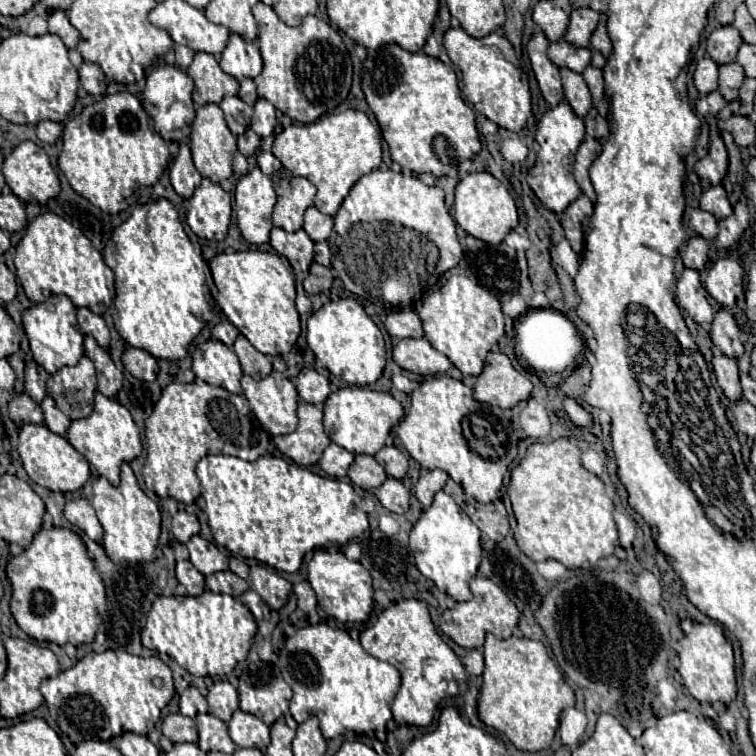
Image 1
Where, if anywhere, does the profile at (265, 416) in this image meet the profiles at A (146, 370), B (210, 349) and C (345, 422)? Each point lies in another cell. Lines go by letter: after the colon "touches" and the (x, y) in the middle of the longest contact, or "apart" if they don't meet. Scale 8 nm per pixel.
A: apart
B: touches (240, 384)
C: apart

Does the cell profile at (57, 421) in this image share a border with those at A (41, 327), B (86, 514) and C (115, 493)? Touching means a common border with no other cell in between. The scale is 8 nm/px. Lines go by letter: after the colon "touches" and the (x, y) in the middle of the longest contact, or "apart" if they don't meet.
A: apart
B: apart
C: apart

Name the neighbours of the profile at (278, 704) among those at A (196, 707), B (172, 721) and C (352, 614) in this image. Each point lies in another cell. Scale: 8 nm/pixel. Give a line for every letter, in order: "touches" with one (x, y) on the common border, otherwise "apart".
A: apart
B: apart
C: apart

